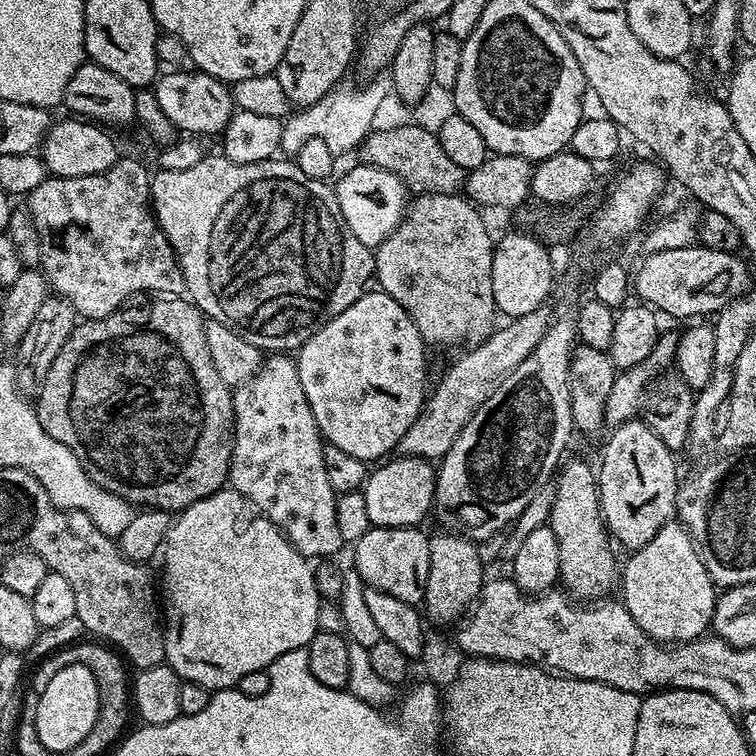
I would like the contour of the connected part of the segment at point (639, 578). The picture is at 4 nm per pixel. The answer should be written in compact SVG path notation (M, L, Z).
M669 522L646 542L638 551L627 557L629 560L622 564L622 580L624 576L624 597L622 603L625 610L642 626L651 640L669 646L683 644L686 640L696 640L699 636L709 631L712 623L712 615L716 609L716 598L718 595L717 585L712 583L710 574L690 538L690 534L679 522Z

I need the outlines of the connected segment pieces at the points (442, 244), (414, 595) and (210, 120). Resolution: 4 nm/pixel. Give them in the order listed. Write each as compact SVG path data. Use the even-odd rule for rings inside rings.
M460 194L417 195L409 203L404 221L375 249L374 280L379 291L394 298L394 302L398 302L398 306L402 306L406 314L410 314L425 345L464 350L473 344L481 344L497 327L498 313L492 285L494 236L488 233L480 212L477 205Z
M419 527L410 528L369 528L362 538L358 538L351 549L352 560L356 563L356 572L365 581L367 587L377 588L386 594L394 594L394 598L402 598L402 602L419 605L426 594L426 578L430 574L430 546L429 533L419 532Z
M199 70L168 72L157 79L154 91L163 113L181 133L205 138L223 133L234 111L232 89L227 83Z

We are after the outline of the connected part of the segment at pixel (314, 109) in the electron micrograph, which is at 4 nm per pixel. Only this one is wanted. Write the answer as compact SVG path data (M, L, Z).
M372 78L365 88L355 88L349 82L341 83L339 86L326 93L320 100L301 107L301 112L293 111L283 121L281 149L285 153L294 154L310 138L318 138L326 142L329 150L338 158L343 157L343 152L357 151L357 148L364 143L364 139L373 131L372 123L384 104L384 99L390 96L390 84L387 79Z

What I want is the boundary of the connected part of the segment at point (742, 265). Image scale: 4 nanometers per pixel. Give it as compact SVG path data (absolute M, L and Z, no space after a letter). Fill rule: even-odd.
M696 242L678 250L650 252L643 258L630 280L635 295L637 292L637 297L657 313L665 312L683 322L715 317L730 301L749 291L751 285L750 264L743 255L702 248Z

